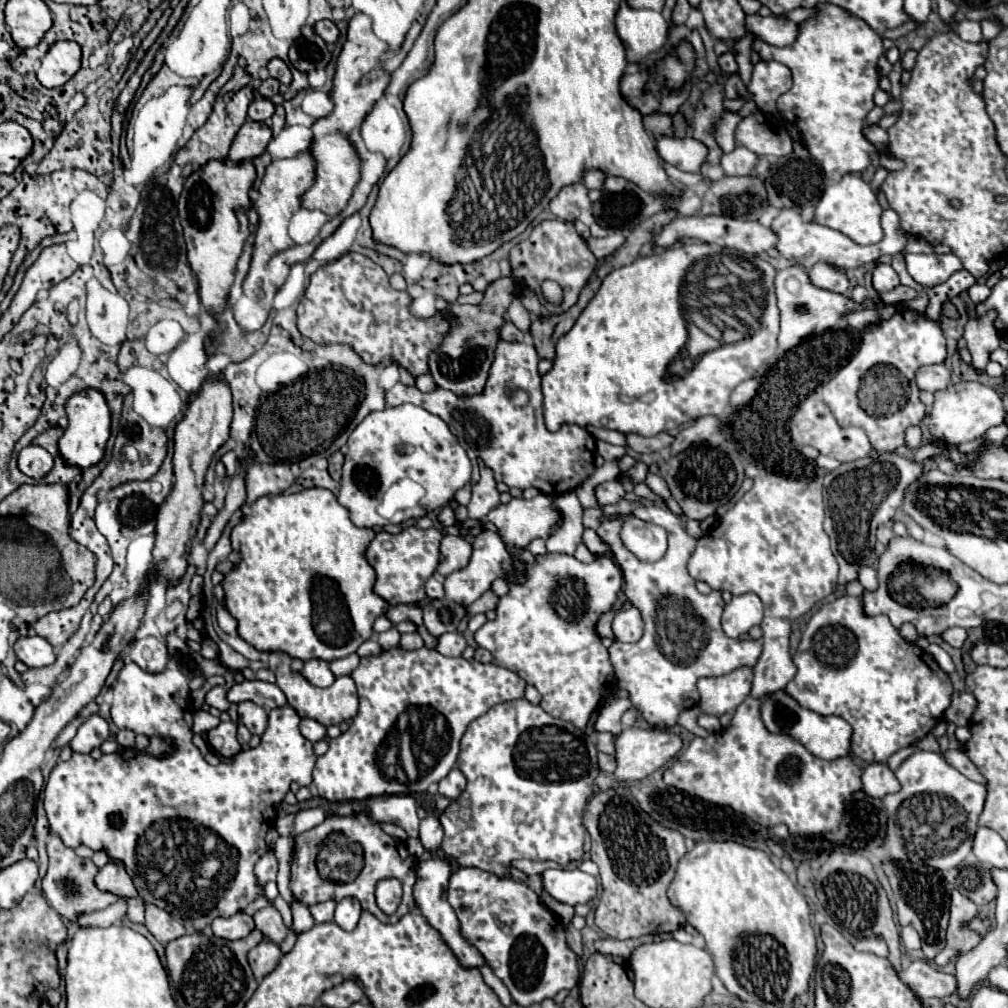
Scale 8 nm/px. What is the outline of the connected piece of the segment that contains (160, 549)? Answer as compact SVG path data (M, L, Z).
M218 373L204 381L198 389L196 397L184 411L182 421L176 425L174 435L174 475L176 483L170 497L162 503L156 525L156 545L152 551L152 563L146 573L146 581L154 583L158 579L166 579L166 585L178 585L188 567L188 551L192 545L192 537L196 535L200 523L200 509L204 505L202 499L202 483L204 473L210 465L212 455L228 441L230 437L230 421L232 421L232 393L228 381Z

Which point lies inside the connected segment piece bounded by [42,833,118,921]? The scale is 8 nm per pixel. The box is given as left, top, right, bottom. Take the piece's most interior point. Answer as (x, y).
(69, 886)

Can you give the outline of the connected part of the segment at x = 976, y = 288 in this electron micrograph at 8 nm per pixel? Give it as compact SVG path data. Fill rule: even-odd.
M974 283L970 289L968 289L968 297L970 297L970 301L972 303L984 303L986 301L986 297L992 293L992 289L986 285L986 283Z

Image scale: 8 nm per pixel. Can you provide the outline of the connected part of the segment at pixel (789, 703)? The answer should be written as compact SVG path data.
M784 691L762 697L762 719L772 733L790 733L792 737L798 737L798 741L802 741L802 745L806 745L820 759L834 761L834 759L850 755L852 727L848 721L844 721L842 717L824 717L814 711L802 709L798 701L794 701Z

